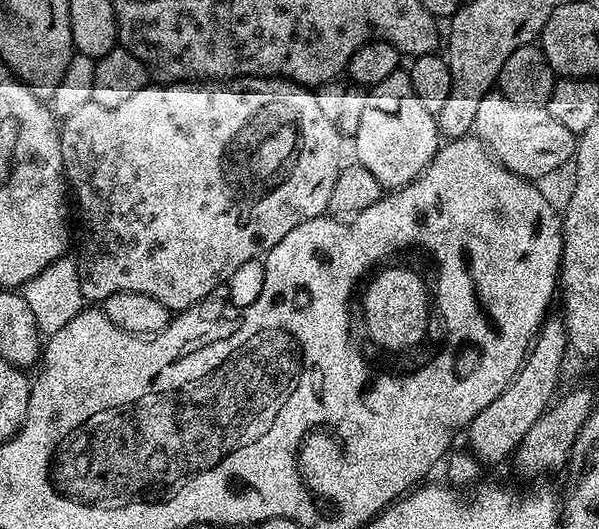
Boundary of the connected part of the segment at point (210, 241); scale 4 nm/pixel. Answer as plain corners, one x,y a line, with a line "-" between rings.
245,76
227,84
149,84
133,98
118,104
118,108
102,108
102,104
93,101
82,104
82,108
62,119
60,143
64,176
75,209
76,206
80,209
80,254
75,259
85,303
103,304
114,292
142,292
166,304
168,310
179,312
203,298
213,297
227,278
234,277
247,262
267,255
286,232
327,211
334,180
338,180
338,172
346,165
344,142
345,135
336,127
334,119
323,114
315,93
309,87
283,78

